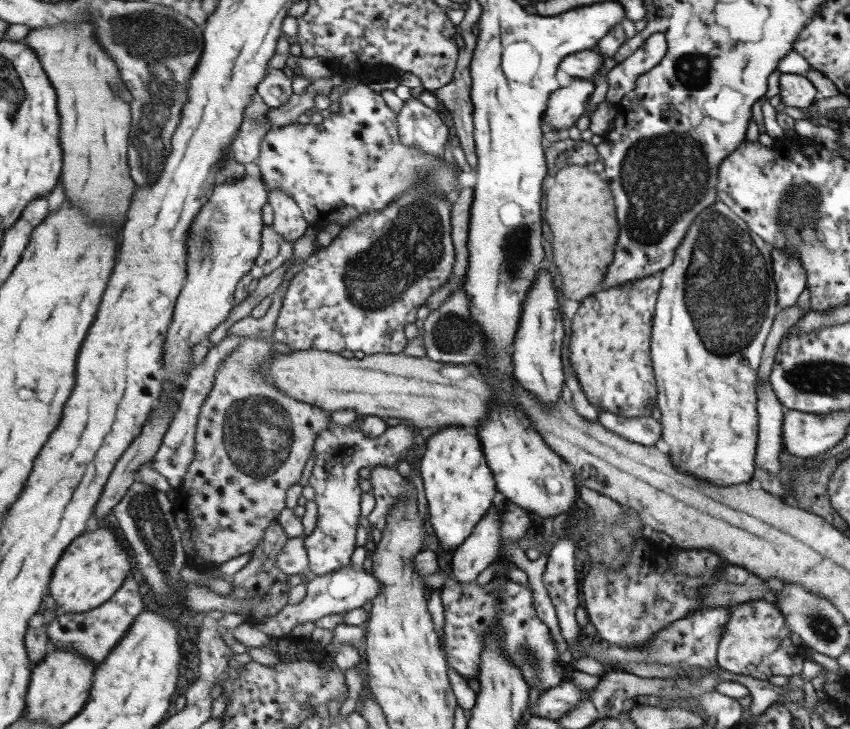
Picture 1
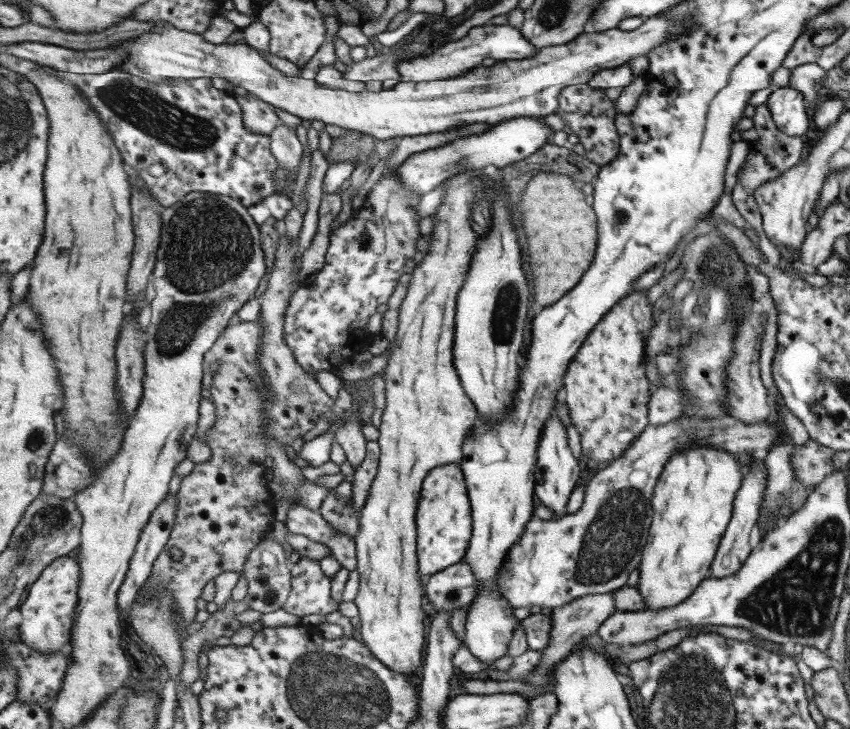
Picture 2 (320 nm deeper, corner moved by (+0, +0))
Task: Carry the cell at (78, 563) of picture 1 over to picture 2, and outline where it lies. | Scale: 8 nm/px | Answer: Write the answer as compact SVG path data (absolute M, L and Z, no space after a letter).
M62 556L52 562L29 586L28 595L19 608L22 621L17 627L20 638L41 652L59 652L69 647L72 626L80 602L81 565L77 558Z

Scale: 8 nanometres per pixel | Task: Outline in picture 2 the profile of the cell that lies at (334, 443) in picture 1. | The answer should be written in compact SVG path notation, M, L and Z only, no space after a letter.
M334 490L329 492L319 508L321 516L331 524L335 534L345 534L355 539L360 530L361 512L354 509L354 497L341 496Z

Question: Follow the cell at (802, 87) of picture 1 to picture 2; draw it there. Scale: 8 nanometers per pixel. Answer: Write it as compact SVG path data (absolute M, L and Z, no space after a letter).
M789 86L773 88L764 104L785 136L801 136L809 128L802 93Z

